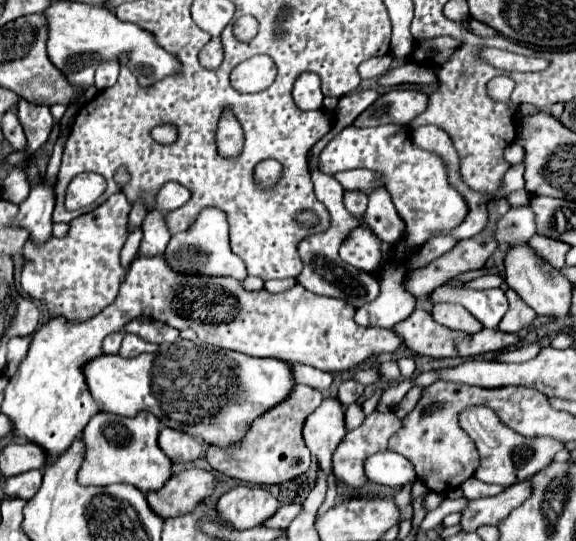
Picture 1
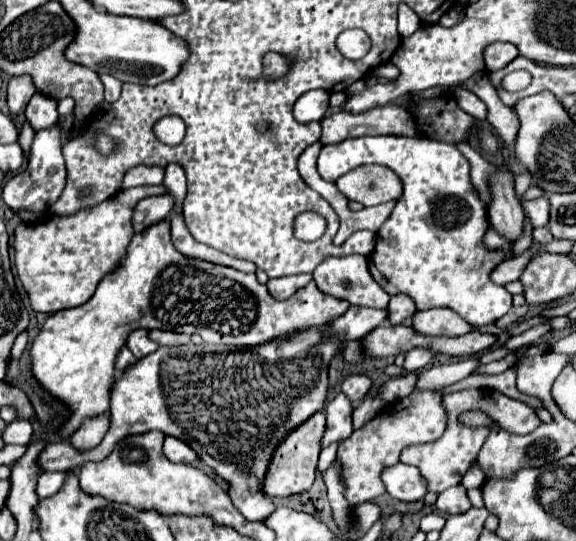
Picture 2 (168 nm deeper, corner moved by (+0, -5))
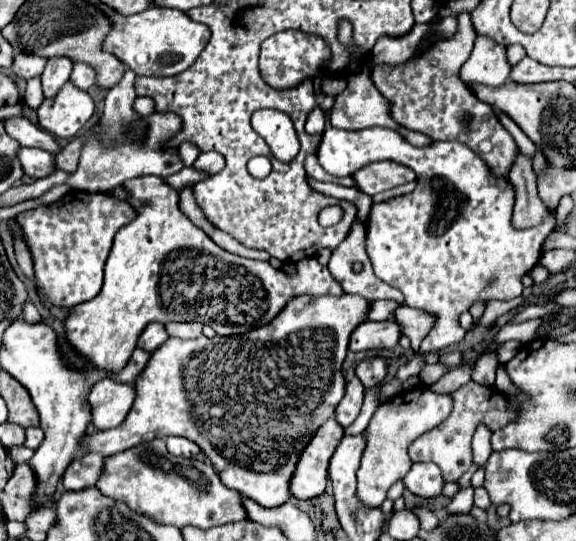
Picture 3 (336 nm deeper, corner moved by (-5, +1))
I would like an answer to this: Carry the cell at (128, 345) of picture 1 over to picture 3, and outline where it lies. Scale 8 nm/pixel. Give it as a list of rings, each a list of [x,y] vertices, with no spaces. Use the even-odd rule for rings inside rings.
[[[150,323],[150,325],[146,325],[146,329],[142,331],[142,335],[138,337],[138,347],[144,349],[144,351],[148,351],[148,353],[152,353],[152,351],[156,351],[166,339],[168,339],[168,335],[166,335],[164,325],[162,325],[162,323]]]

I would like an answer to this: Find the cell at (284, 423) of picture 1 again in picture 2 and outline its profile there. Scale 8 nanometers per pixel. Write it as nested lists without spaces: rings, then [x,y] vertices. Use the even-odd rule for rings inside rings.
[[[317,411],[301,427],[297,427],[293,433],[289,433],[287,439],[277,447],[277,451],[271,459],[271,465],[269,465],[269,473],[265,475],[265,483],[263,483],[263,491],[269,497],[291,497],[291,495],[311,489],[311,485],[315,481],[317,459],[321,453],[323,431],[325,431],[325,415],[323,415],[323,411]]]

